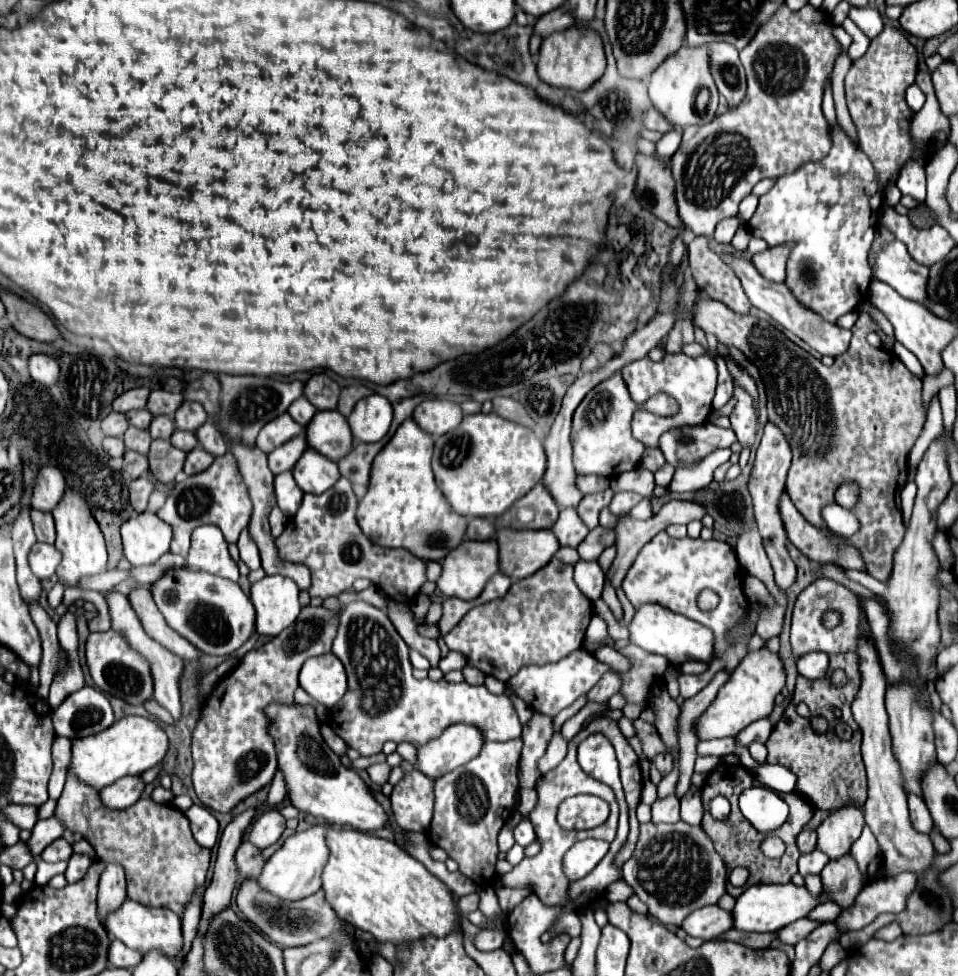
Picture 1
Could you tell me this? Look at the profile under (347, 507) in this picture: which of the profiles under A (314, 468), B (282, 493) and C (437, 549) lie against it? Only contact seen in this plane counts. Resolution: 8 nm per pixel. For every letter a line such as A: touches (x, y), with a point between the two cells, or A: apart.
A: touches (324, 490)
B: touches (298, 508)
C: touches (381, 545)

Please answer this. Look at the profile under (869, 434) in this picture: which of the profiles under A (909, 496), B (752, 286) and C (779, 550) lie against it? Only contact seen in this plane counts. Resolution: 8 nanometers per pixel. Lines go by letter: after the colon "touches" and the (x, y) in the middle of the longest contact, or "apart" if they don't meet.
A: touches (900, 503)
B: touches (848, 346)
C: touches (787, 446)

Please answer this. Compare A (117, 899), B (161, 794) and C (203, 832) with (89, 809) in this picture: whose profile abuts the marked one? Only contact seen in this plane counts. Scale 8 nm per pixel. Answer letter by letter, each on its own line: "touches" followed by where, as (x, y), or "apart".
A: touches (124, 875)
B: touches (159, 803)
C: touches (193, 835)

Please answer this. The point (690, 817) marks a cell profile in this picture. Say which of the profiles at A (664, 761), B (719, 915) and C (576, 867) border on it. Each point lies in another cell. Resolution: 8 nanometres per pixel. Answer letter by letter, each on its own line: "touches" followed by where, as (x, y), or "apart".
A: apart
B: apart
C: apart

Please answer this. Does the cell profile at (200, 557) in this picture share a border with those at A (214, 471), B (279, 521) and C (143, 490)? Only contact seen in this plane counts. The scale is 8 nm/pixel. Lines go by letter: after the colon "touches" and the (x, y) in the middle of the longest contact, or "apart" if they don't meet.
A: touches (203, 525)
B: apart
C: apart

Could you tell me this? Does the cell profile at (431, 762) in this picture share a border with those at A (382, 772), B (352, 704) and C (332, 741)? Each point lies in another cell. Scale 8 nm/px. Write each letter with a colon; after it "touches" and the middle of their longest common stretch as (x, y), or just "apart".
A: apart
B: touches (457, 723)
C: apart

